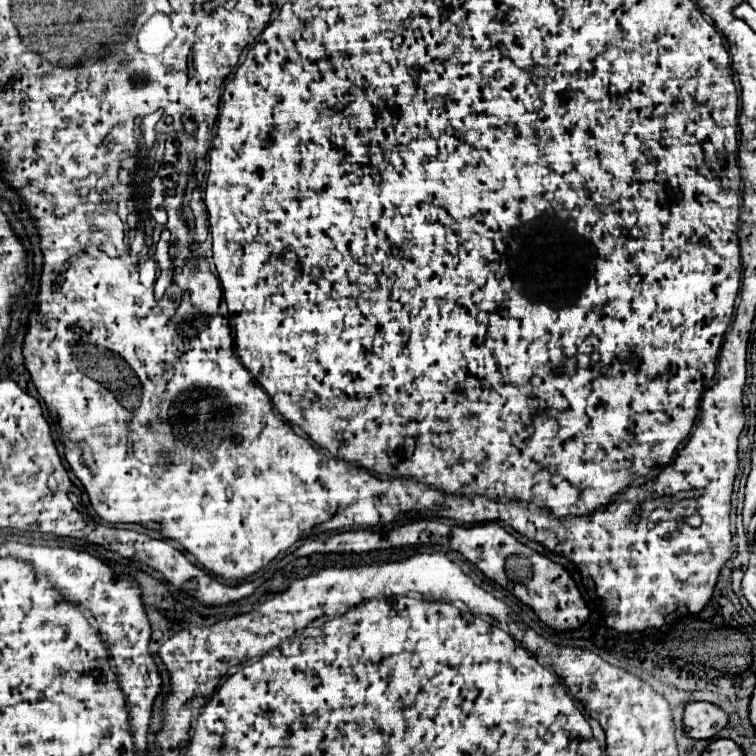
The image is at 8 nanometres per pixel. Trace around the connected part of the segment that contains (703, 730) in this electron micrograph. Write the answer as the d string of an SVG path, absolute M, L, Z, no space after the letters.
M689 702L683 712L683 730L689 738L709 740L727 726L727 714L709 702Z

